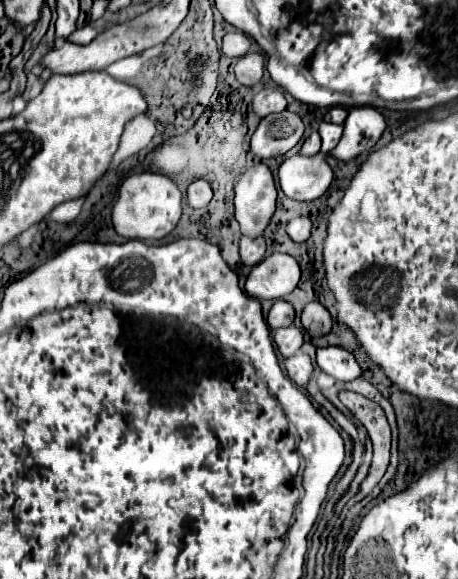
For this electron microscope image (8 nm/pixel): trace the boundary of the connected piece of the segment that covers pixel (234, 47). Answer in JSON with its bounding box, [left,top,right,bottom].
[221,32,251,58]

